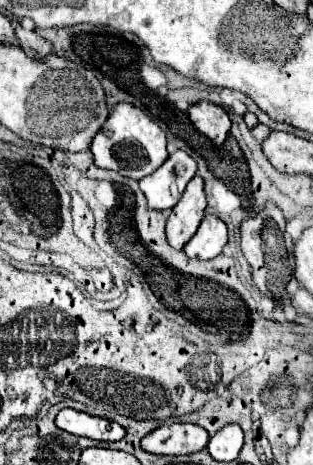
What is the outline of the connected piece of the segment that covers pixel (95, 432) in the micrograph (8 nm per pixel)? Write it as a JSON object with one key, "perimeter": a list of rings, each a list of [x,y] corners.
{"perimeter":[[[62,409],[56,415],[56,425],[72,435],[80,435],[96,441],[120,441],[126,435],[124,433],[126,429],[120,427],[118,423],[102,417],[92,417],[76,409]]]}

